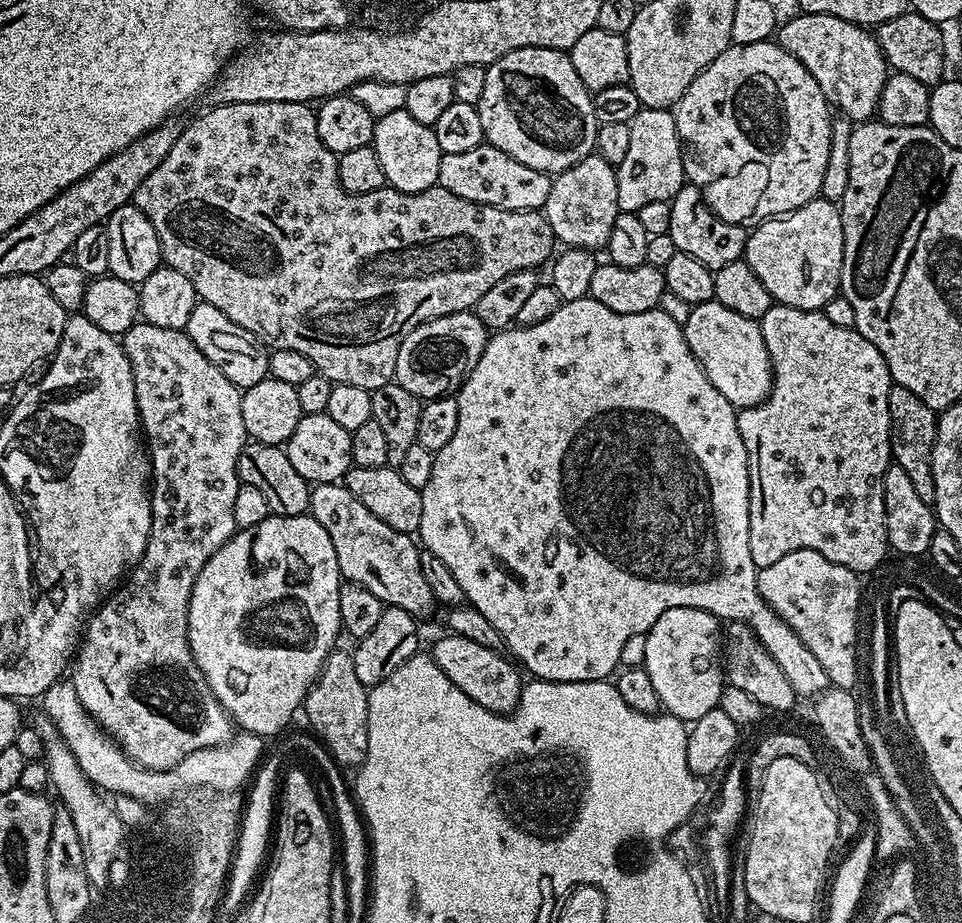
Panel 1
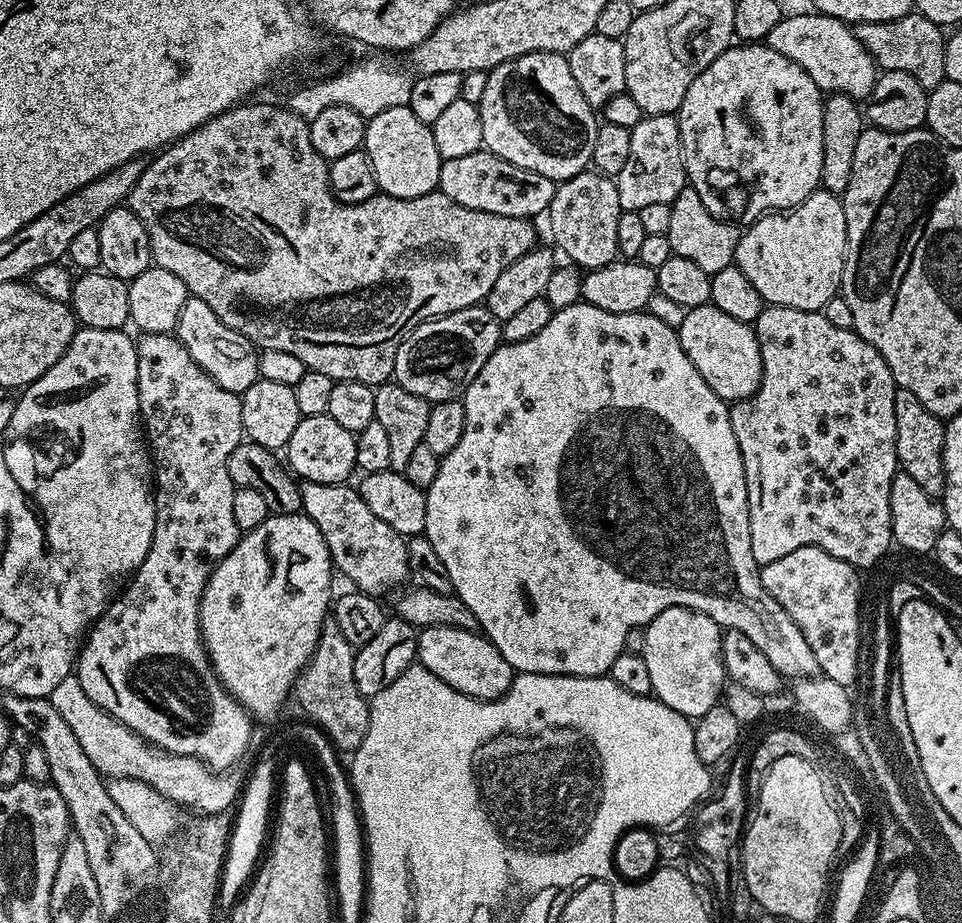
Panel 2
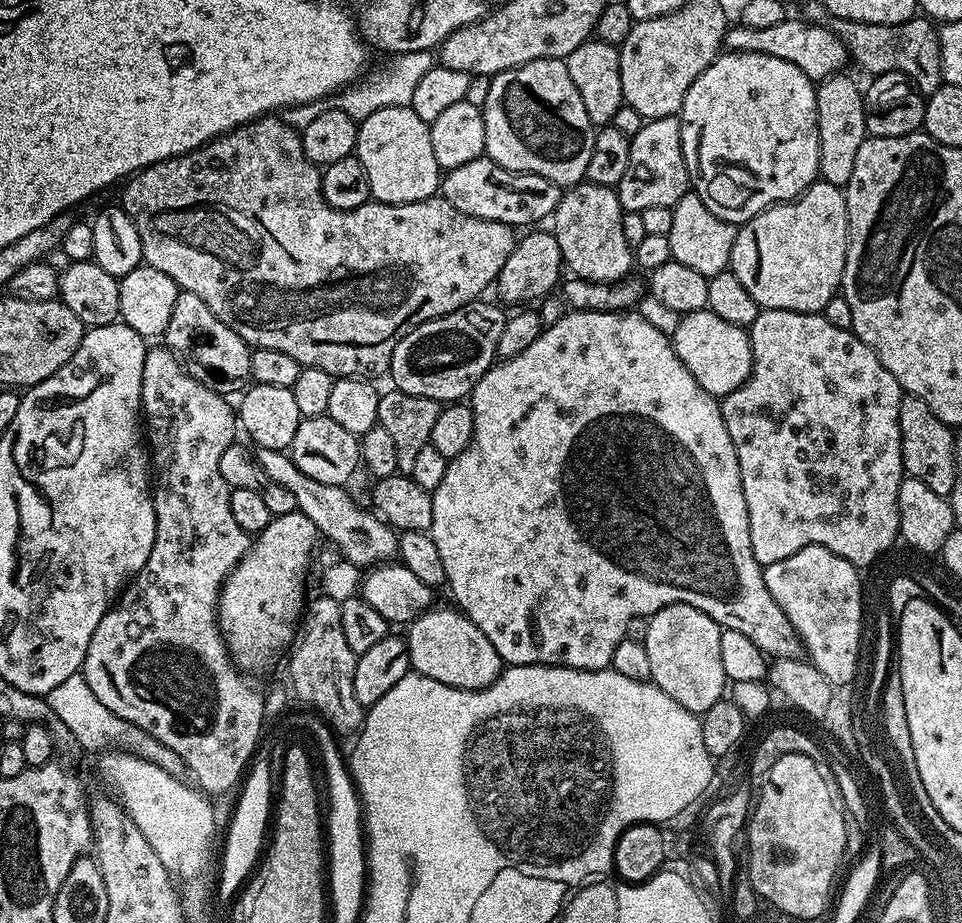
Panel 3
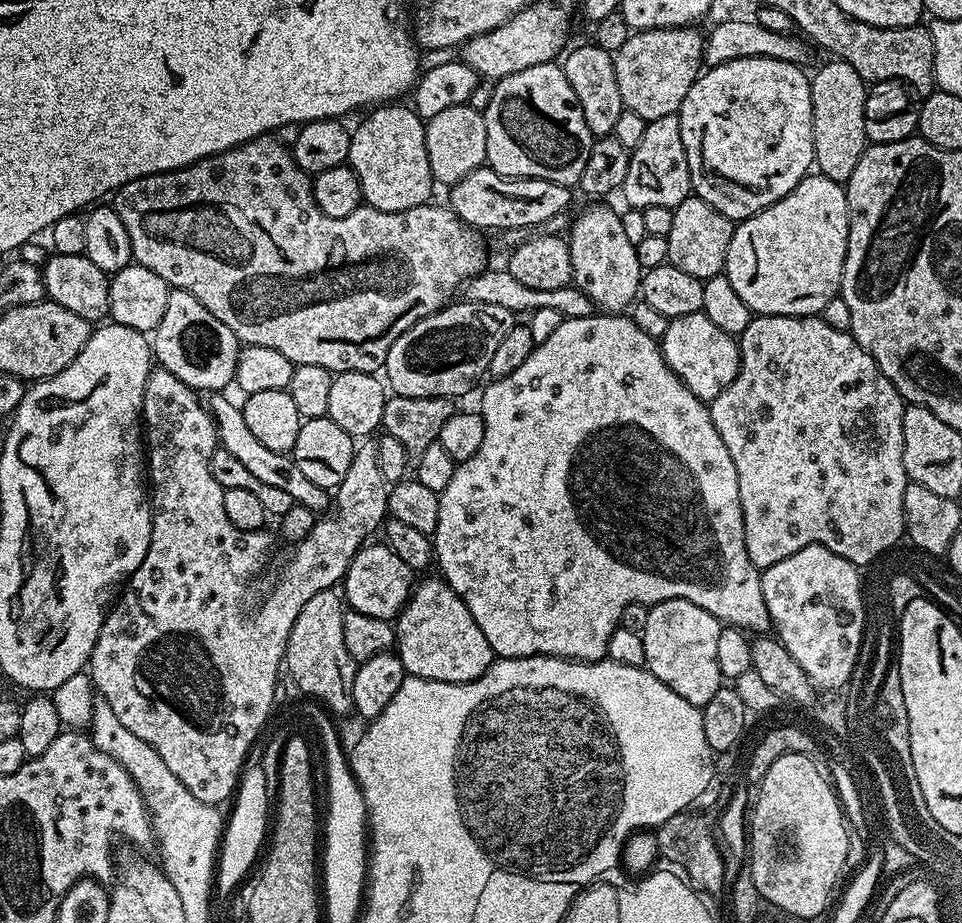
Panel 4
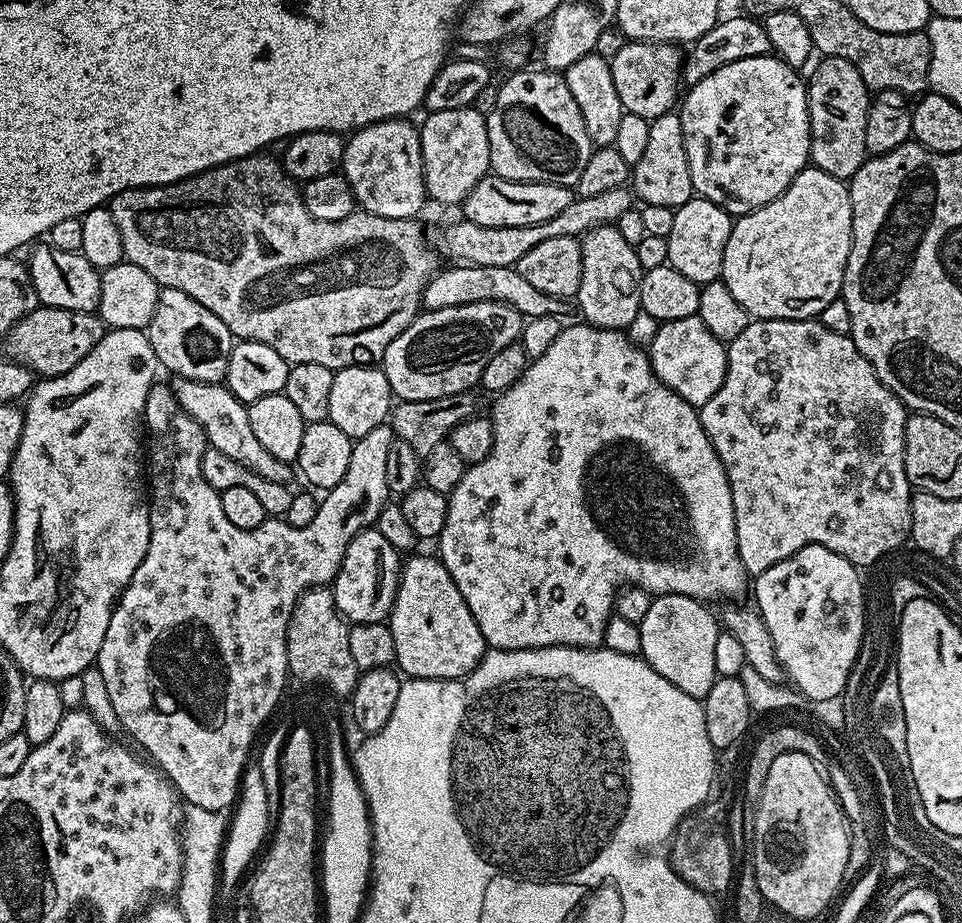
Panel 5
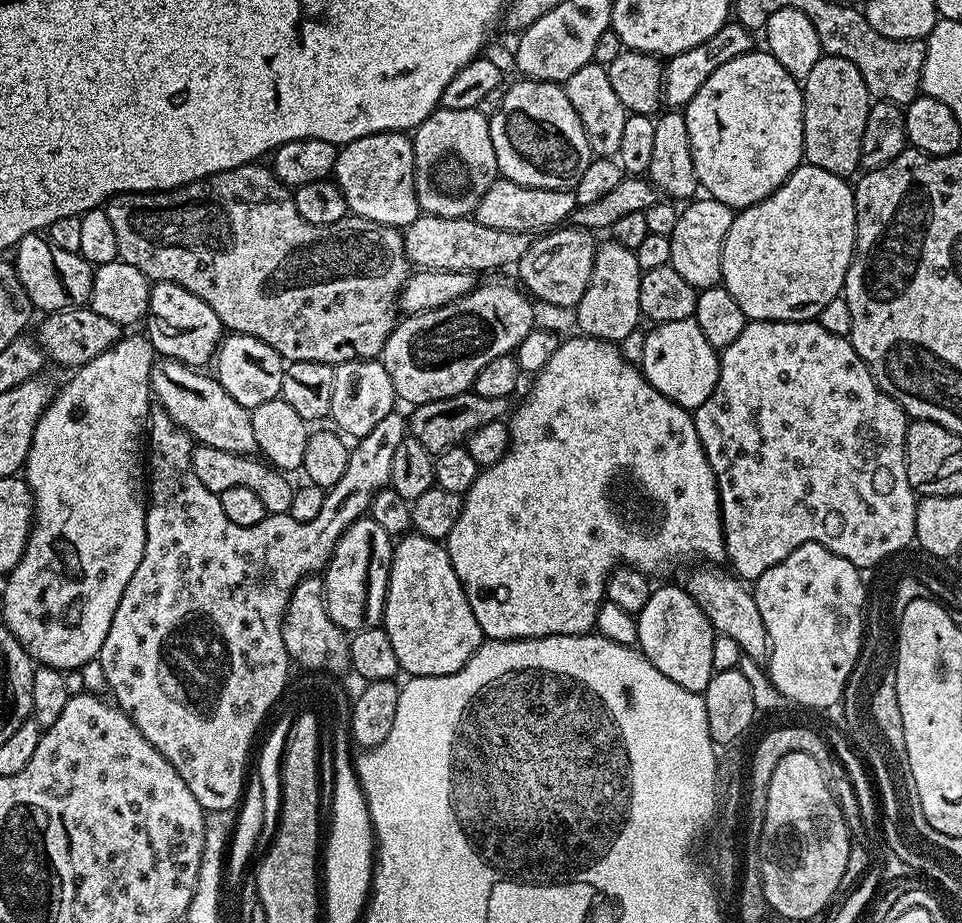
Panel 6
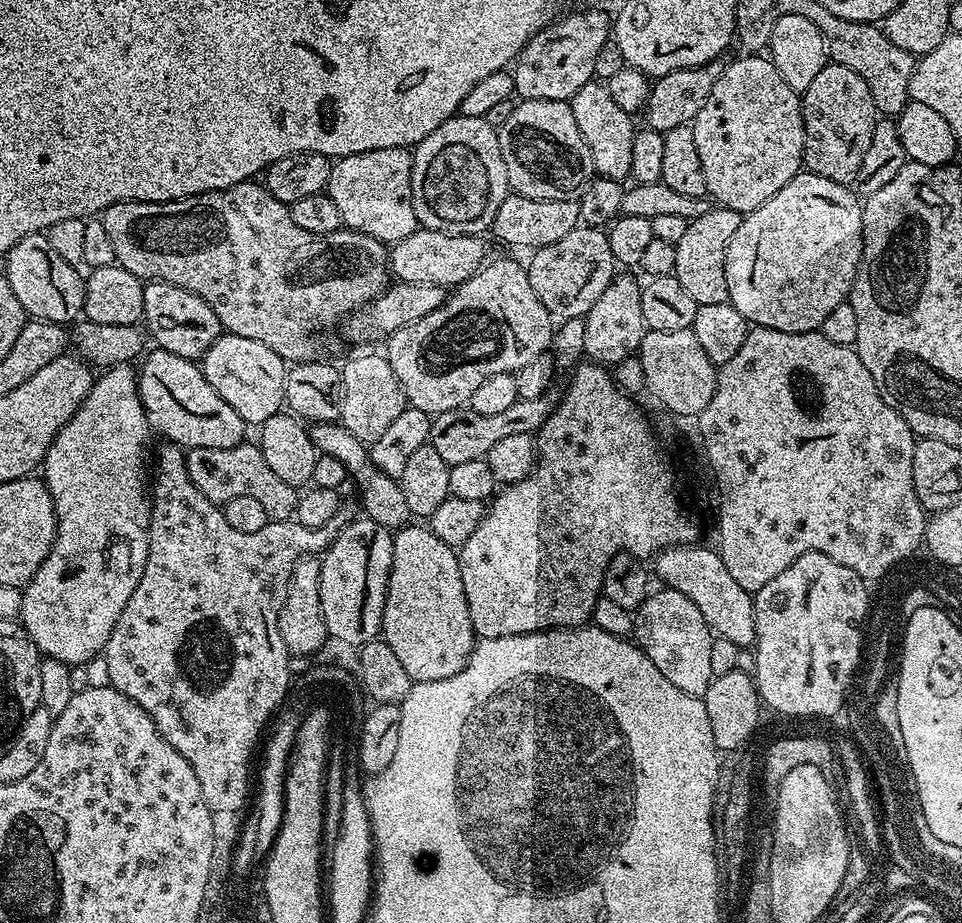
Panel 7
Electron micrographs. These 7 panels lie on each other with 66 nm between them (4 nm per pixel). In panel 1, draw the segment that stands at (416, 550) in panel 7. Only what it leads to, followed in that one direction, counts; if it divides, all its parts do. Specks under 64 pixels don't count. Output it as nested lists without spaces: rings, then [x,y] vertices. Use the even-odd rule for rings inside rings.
[[[444,634],[444,637],[430,649],[432,661],[439,666],[442,674],[446,674],[446,678],[450,678],[450,682],[454,682],[454,686],[458,686],[458,690],[462,690],[470,699],[478,702],[478,706],[499,716],[508,716],[521,707],[522,672],[507,655],[504,657],[499,656],[500,654],[495,648],[487,648],[478,642],[470,642],[470,638],[462,638],[455,634]]]

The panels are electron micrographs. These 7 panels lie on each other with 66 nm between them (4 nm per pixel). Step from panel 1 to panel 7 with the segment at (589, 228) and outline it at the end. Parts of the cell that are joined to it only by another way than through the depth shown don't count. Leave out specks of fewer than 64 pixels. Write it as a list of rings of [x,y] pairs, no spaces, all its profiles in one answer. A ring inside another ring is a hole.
[[[632,276],[611,277],[601,294],[587,312],[582,316],[584,322],[583,355],[589,361],[602,366],[616,366],[625,360],[639,345],[642,333],[645,331],[642,318],[642,298],[640,297],[640,280]]]

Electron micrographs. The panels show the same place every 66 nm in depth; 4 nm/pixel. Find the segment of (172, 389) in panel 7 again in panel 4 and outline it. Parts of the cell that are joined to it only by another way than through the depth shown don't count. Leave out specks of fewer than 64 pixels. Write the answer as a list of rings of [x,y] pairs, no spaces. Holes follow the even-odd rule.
[[[224,394],[213,395],[212,404],[210,403],[212,419],[216,421],[216,438],[219,447],[230,450],[230,454],[234,454],[234,458],[238,458],[238,462],[242,462],[242,466],[246,466],[246,470],[250,470],[250,474],[254,474],[254,478],[266,482],[266,486],[275,486],[277,490],[290,494],[290,498],[295,503],[313,510],[327,509],[330,504],[329,489],[314,486],[314,482],[310,482],[310,478],[306,478],[306,474],[302,474],[302,469],[292,461],[289,453],[266,450],[266,446],[262,446],[262,442],[258,442],[258,438],[254,438],[250,426],[246,426],[241,405],[239,403],[231,404],[226,397],[227,395]]]

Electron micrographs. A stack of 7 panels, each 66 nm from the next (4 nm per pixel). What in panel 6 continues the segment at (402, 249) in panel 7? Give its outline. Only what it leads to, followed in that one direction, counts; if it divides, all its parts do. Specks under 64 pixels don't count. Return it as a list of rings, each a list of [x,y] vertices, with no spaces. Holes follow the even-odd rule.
[[[421,214],[409,228],[403,229],[404,254],[417,269],[458,270],[483,274],[491,268],[504,268],[507,264],[519,265],[520,259],[530,250],[533,233],[498,230],[482,226],[474,218],[442,218]]]

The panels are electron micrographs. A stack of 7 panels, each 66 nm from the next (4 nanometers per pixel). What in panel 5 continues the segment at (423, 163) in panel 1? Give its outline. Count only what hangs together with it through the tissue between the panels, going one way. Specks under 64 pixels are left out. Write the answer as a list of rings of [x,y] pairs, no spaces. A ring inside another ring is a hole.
[[[408,118],[398,120],[383,120],[377,124],[367,124],[364,128],[357,128],[347,137],[344,146],[344,162],[342,174],[350,182],[356,195],[356,203],[361,209],[370,214],[378,214],[382,218],[402,218],[411,220],[419,217],[420,211],[426,205],[428,191],[424,185],[424,171],[422,170],[422,142],[420,129]]]

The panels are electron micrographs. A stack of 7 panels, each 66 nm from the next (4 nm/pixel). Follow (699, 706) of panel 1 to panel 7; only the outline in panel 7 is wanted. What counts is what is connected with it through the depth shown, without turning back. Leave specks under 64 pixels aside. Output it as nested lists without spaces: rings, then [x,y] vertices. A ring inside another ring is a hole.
[[[664,586],[660,588],[661,592],[653,591],[648,594],[640,607],[634,612],[634,640],[635,643],[645,652],[650,662],[658,666],[658,670],[674,686],[691,696],[703,697],[706,689],[710,686],[713,672],[710,670],[710,646],[714,639],[714,633],[709,628],[705,618],[694,602],[684,593],[676,589]]]

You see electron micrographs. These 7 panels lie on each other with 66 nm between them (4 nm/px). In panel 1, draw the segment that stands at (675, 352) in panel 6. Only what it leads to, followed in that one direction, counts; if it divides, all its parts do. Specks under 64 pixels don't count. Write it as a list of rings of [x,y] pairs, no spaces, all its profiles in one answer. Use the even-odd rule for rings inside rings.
[[[713,298],[701,304],[693,304],[690,318],[686,318],[682,327],[686,342],[694,358],[698,358],[698,362],[704,368],[706,378],[714,382],[714,390],[718,390],[718,394],[725,396],[732,403],[733,408],[737,410],[749,408],[761,404],[768,397],[772,389],[772,359],[766,350],[766,342],[762,338],[762,330],[757,321],[746,318],[727,306],[722,306],[722,302]]]

